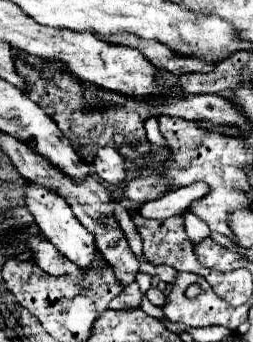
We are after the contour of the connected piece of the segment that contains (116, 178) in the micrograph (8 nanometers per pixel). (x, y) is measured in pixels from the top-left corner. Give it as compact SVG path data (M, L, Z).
M102 147L96 153L94 159L94 171L96 175L110 183L110 185L120 185L126 181L126 167L124 167L124 157L114 149L114 147Z

